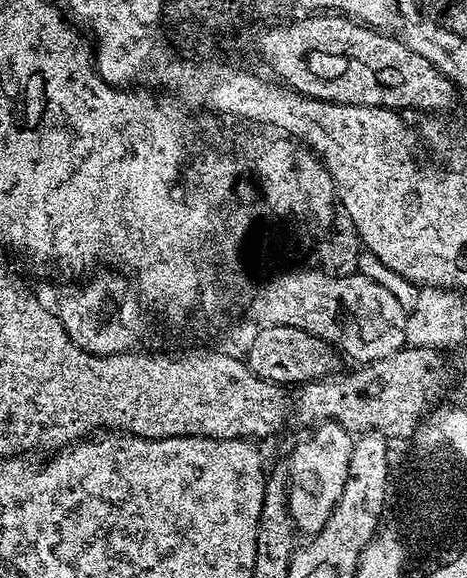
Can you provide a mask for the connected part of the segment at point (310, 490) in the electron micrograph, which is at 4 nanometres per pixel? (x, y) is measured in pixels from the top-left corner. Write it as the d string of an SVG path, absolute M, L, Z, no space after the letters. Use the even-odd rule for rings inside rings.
M325 421L313 428L305 441L296 445L288 470L288 510L292 524L304 535L317 533L330 519L350 471L353 434L343 429L336 421Z

